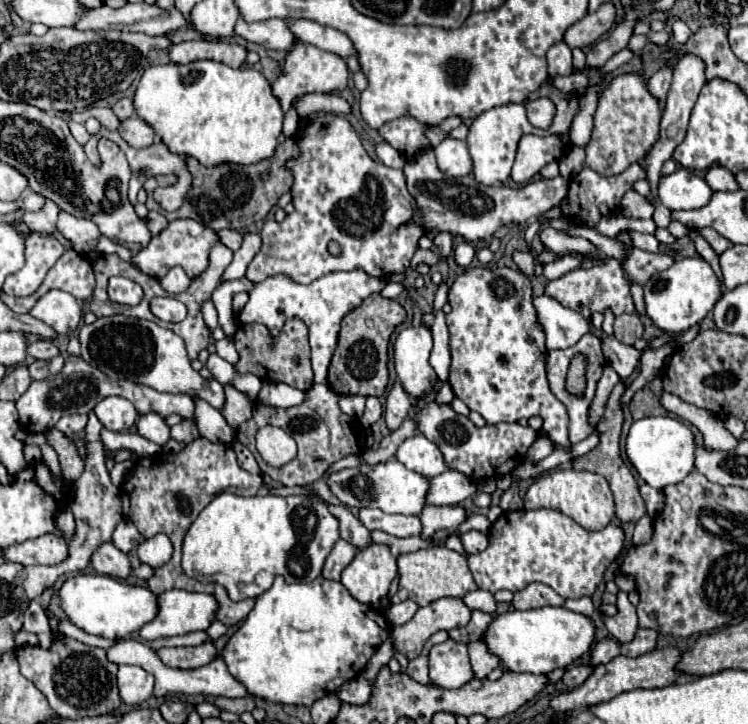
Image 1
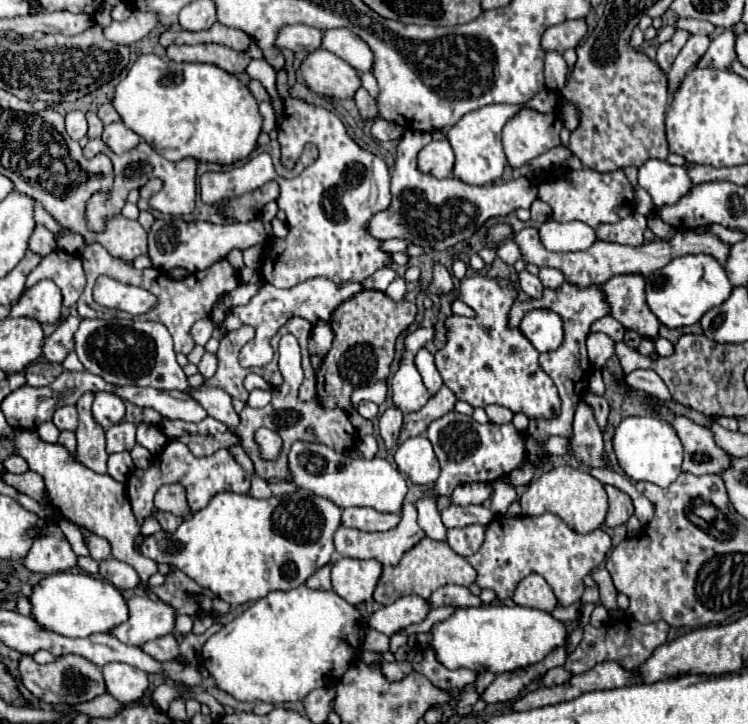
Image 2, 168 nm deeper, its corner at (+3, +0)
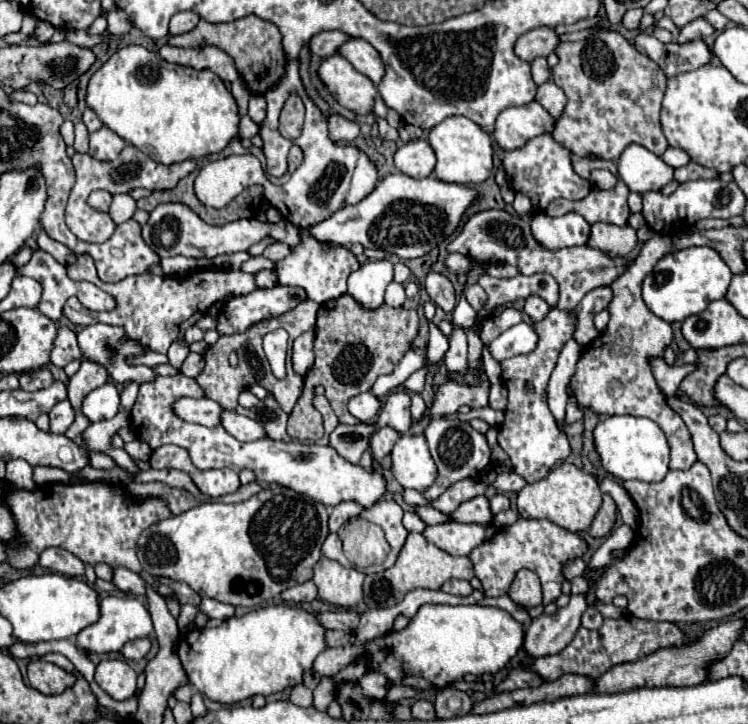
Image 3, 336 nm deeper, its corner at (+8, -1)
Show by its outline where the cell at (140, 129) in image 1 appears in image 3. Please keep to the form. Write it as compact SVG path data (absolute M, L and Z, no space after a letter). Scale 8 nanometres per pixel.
M101 127L99 131L89 135L89 155L99 161L111 161L125 147L125 141L115 135L109 127Z

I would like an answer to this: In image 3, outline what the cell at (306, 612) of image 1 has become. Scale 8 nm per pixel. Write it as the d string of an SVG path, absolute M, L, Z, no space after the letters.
M267 605L243 617L231 617L219 627L191 629L177 641L177 655L187 679L211 701L233 705L253 695L271 695L303 683L303 671L313 667L315 657L325 649L325 629L317 623L315 613L307 613L289 605Z

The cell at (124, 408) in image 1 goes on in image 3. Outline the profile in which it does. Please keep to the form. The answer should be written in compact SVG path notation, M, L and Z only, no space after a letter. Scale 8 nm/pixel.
M107 381L105 385L93 389L81 405L83 415L87 415L89 421L103 421L111 419L119 411L119 391L113 381Z

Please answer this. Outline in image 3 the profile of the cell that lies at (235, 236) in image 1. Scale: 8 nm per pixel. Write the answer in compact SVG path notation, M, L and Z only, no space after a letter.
M251 257L247 263L243 263L241 269L247 273L259 273L261 269L275 269L275 263L265 257Z

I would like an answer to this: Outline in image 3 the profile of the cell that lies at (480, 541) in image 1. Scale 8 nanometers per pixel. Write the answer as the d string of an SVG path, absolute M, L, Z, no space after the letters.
M457 521L425 527L421 533L429 543L451 555L469 555L477 545L485 541L485 527L475 523L463 525Z

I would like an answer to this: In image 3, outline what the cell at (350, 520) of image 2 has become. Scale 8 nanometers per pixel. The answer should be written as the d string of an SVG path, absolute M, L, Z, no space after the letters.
M345 501L335 505L329 513L329 531L337 531L343 523L347 523L351 517L357 517L361 511L363 507L359 507L359 503L355 501Z

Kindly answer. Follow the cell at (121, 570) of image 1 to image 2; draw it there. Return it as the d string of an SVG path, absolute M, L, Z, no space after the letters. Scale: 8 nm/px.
M112 556L104 562L100 562L100 576L104 580L112 582L118 590L128 590L128 588L134 588L140 584L136 570L132 566L128 566L126 562L120 562Z

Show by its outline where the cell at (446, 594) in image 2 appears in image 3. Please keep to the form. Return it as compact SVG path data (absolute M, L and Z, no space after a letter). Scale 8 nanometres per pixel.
M449 579L441 589L445 593L451 593L451 595L471 595L473 593L471 583L463 581L463 579Z

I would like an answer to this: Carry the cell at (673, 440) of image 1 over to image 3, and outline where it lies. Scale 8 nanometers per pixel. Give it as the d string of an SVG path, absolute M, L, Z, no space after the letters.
M633 415L601 417L593 429L593 443L601 457L603 469L621 481L637 479L655 483L663 479L663 475L667 475L669 471L667 439L661 427L647 417L633 417Z

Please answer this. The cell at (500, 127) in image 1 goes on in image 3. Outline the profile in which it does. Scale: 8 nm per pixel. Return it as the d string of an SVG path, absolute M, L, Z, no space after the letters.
M447 117L437 123L429 131L429 145L435 151L435 177L447 183L463 183L463 185L477 185L491 177L493 171L493 147L491 135L487 135L477 123L467 117Z

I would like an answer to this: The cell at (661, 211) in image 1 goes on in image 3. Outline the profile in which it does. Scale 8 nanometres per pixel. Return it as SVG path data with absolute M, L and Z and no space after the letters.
M595 223L591 225L587 245L607 253L609 257L625 257L637 247L637 235L629 225L615 227L609 223Z

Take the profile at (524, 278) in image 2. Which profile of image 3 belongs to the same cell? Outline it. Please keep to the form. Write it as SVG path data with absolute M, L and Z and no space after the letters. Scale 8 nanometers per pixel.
M531 297L531 299L525 299L525 307L523 307L523 311L531 317L531 321L533 323L537 323L537 321L541 321L541 319L545 319L545 315L551 311L551 307L541 299L541 297Z

